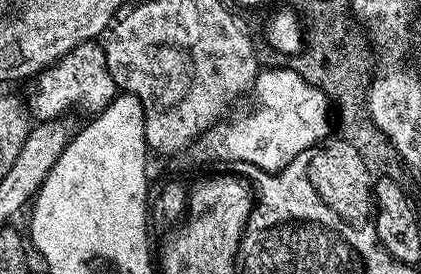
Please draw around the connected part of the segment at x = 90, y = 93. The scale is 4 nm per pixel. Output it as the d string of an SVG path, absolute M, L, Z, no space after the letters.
M91 40L73 46L63 58L46 67L33 79L34 94L25 95L24 105L35 123L51 122L73 106L83 106L89 112L104 109L114 99L116 87L108 72L106 47L101 41Z

